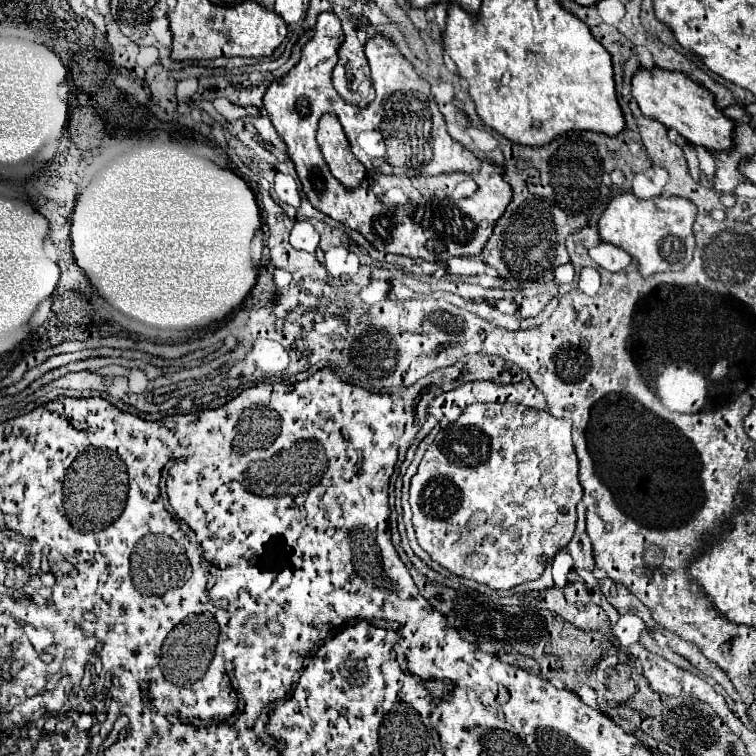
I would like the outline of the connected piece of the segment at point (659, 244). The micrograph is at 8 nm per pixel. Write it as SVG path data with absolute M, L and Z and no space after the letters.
M622 192L614 196L608 208L598 220L600 238L614 246L624 248L638 262L642 276L652 276L656 272L682 270L694 254L694 234L692 224L696 218L696 206L682 196L656 196L650 200L640 200L632 192Z

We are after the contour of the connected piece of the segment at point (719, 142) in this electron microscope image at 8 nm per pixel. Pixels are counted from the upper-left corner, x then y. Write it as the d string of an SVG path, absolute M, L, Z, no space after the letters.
M638 70L632 78L632 96L638 102L642 114L646 118L658 120L666 128L676 130L682 138L686 138L694 146L704 146L712 152L732 152L732 134L734 122L726 118L714 102L714 94L708 92L704 86L696 84L688 76L670 70Z

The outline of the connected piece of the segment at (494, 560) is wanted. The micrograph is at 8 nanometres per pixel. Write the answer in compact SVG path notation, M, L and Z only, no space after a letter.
M488 402L488 404L470 404L456 422L450 422L446 428L442 428L430 448L426 450L418 472L412 478L410 484L410 506L412 506L412 524L418 536L418 544L422 550L430 554L434 562L444 566L456 576L476 580L480 584L488 584L490 588L496 590L510 590L522 582L536 580L544 572L548 560L554 558L554 554L564 548L572 536L574 536L574 526L576 526L576 504L582 498L582 486L578 480L578 458L574 454L574 444L572 444L572 424L566 418L554 418L546 410L536 410L536 408L526 408L520 404L500 404L500 402Z

